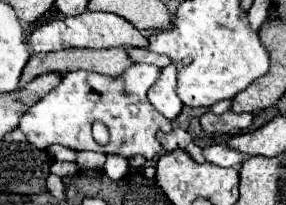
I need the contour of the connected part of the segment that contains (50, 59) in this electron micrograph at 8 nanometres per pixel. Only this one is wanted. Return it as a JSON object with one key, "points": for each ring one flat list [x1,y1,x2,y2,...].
{"points":[[68,48,52,54,32,54,28,66,24,66,20,76,20,86,28,84,40,74,56,72,66,74,70,70,88,70,106,76,118,76,132,62,128,62,128,54,124,48,108,48,108,50,84,50,84,48]]}

